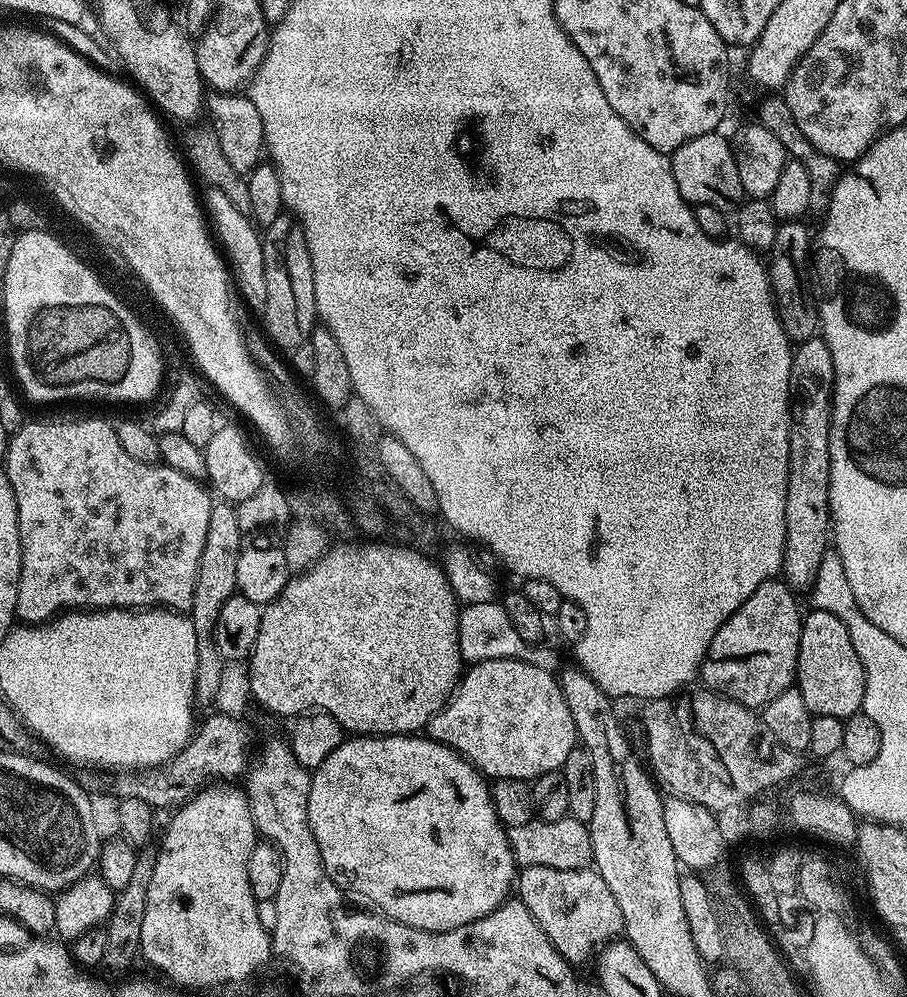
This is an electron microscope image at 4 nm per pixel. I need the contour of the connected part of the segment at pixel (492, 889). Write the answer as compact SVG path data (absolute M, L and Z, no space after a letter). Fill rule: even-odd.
M401 734L398 736L353 735L340 741L332 753L312 772L310 798L308 799L308 821L318 842L318 854L322 854L322 866L326 874L345 893L357 892L364 900L373 904L387 919L396 920L423 932L445 932L458 926L466 926L499 908L509 899L514 881L518 876L518 865L512 855L508 834L494 810L490 784L469 760L457 754L450 746L440 744L424 734Z

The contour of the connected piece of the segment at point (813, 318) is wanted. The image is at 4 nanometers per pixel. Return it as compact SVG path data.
M800 222L781 223L766 260L768 285L772 288L772 298L776 301L776 313L782 322L782 330L792 342L809 340L818 332L818 312L813 305L812 308L808 305L808 300L804 297L804 280L800 277L800 267L803 264L805 267L806 257L809 255L808 232L802 225Z

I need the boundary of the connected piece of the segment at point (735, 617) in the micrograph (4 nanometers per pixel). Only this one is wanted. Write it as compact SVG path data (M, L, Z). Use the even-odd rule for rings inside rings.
M773 578L762 582L762 586L726 618L704 654L703 687L753 710L763 709L770 698L778 698L782 690L793 687L802 611L792 596L795 596L793 589L783 579Z

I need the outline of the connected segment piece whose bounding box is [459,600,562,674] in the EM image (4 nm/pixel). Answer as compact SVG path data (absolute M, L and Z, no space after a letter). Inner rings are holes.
M492 601L476 605L465 605L459 620L459 648L461 657L470 664L478 661L520 659L536 665L538 670L557 673L561 669L562 658L558 651L545 643L527 644L520 638L503 603Z

